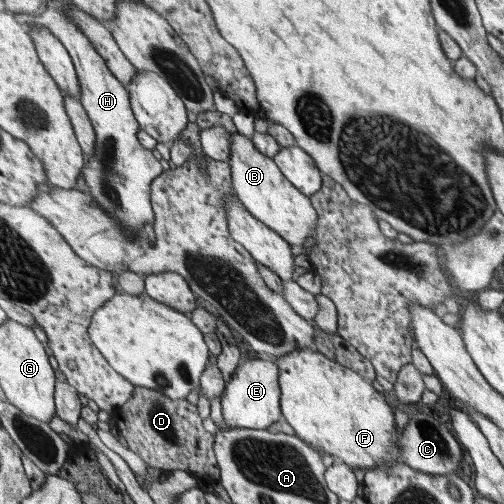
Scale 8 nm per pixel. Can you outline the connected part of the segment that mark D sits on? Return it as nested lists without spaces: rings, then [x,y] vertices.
[[[136,387],[133,399],[112,413],[118,432],[125,439],[127,448],[144,463],[165,474],[185,471],[193,476],[202,475],[210,483],[219,480],[220,466],[216,458],[216,433],[209,433],[203,426],[200,408],[187,400],[173,400],[153,388]]]

